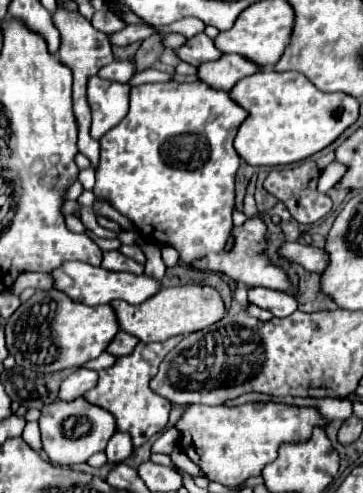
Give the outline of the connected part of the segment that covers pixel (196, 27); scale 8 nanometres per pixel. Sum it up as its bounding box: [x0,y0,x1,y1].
[153,18,204,38]

